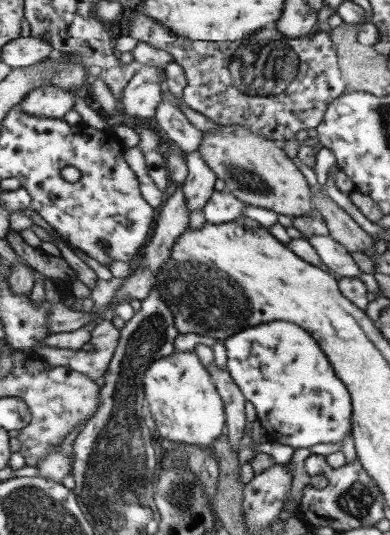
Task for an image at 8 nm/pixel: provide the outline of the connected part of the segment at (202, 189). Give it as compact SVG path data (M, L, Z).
M196 149L187 156L189 175L182 189L188 197L188 209L203 210L214 194L218 174L203 160L201 150Z

